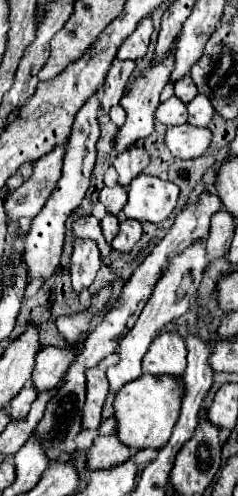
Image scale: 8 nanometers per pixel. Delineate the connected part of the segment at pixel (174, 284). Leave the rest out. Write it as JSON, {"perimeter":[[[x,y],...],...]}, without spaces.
{"perimeter":[[[194,241],[190,249],[182,251],[182,255],[174,257],[174,261],[170,263],[166,275],[162,275],[162,279],[158,281],[158,285],[154,287],[154,293],[150,297],[150,301],[146,303],[146,307],[142,309],[136,325],[128,331],[128,335],[122,339],[120,343],[120,361],[118,365],[108,369],[108,381],[110,381],[110,391],[116,393],[120,391],[126,383],[138,379],[142,375],[142,357],[146,355],[150,343],[154,341],[154,337],[176,317],[182,317],[188,313],[190,309],[190,299],[194,299],[198,285],[202,281],[202,273],[204,273],[204,265],[206,265],[206,251],[204,251],[204,243]]]}

